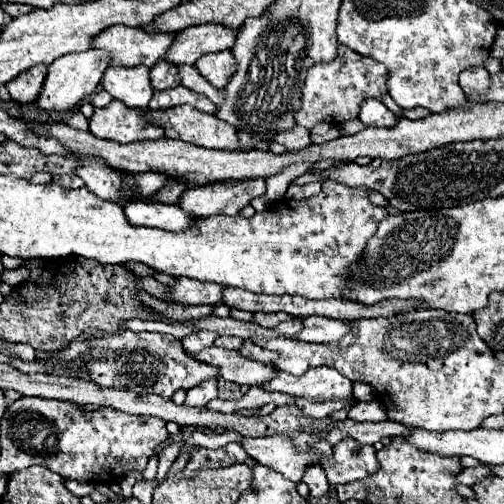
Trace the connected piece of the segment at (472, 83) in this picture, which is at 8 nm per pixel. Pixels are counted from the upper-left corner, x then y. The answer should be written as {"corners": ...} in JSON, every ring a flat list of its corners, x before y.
{"corners":[[470,67,464,73,460,73,460,87,466,91,486,91,490,87,490,73,484,67]]}

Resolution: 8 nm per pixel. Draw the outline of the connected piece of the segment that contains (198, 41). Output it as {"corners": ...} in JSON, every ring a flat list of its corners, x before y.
{"corners":[[194,25,176,33,176,39,166,53,166,61,174,65,194,65,202,55,232,49,236,31,224,25]]}

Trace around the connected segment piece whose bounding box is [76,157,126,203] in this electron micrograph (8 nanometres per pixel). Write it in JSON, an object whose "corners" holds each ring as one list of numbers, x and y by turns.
{"corners":[[78,157,86,163,82,163,82,167,76,169,76,175,84,179,86,187,96,193,98,197,106,199,106,201,114,201,114,203,126,203,122,199,122,195,118,195,122,179,120,173,114,171,106,161,96,159,96,157]]}

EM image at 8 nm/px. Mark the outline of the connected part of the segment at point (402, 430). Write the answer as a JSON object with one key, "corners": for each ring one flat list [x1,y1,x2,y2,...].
{"corners":[[352,419,340,421,332,427,332,431,326,435,326,441,330,445,336,445,344,437,352,437,358,443,368,443,374,445,376,441,382,441,386,437,402,437,410,431,406,425,396,423,396,421,382,421,382,423,358,423]]}

